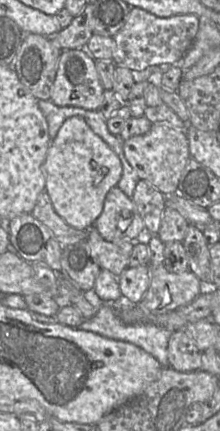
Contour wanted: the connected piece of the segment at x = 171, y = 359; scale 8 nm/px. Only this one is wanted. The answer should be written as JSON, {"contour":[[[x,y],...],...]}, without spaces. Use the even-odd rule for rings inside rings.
{"contour":[[[184,330],[172,332],[167,352],[169,367],[177,372],[193,372],[201,367],[203,352]]]}

